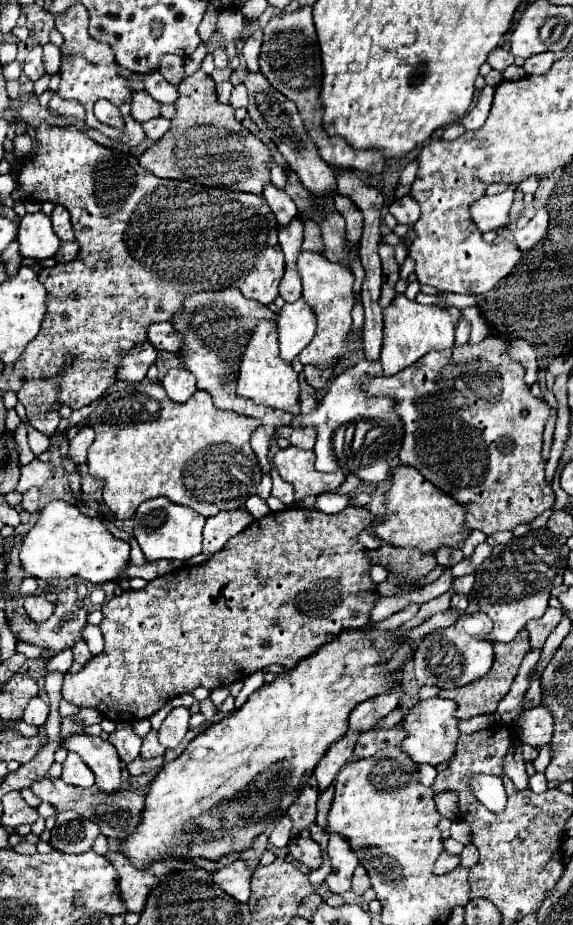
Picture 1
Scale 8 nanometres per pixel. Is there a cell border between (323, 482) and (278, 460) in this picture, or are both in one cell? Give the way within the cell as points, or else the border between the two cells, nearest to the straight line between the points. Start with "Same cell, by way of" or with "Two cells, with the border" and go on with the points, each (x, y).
Same cell, by way of (300, 476)

